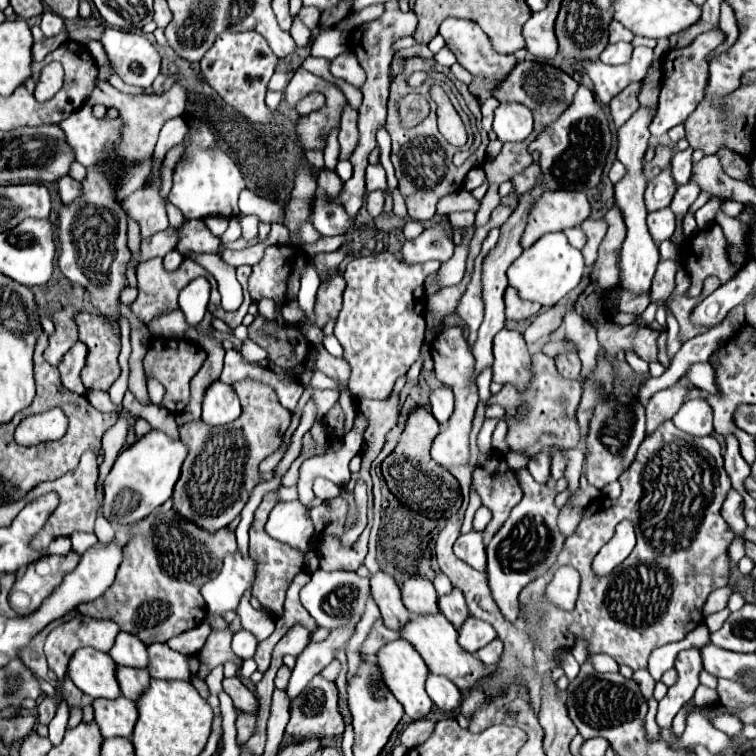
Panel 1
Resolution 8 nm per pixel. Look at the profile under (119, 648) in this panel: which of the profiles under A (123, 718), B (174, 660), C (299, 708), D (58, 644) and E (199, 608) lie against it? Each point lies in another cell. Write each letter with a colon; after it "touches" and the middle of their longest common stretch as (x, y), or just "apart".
A: apart
B: touches (148, 657)
C: apart
D: touches (114, 641)
E: touches (135, 635)

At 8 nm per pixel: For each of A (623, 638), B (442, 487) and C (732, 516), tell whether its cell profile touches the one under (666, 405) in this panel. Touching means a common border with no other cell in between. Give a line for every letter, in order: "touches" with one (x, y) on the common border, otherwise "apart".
A: touches (657, 428)
B: apart
C: apart

